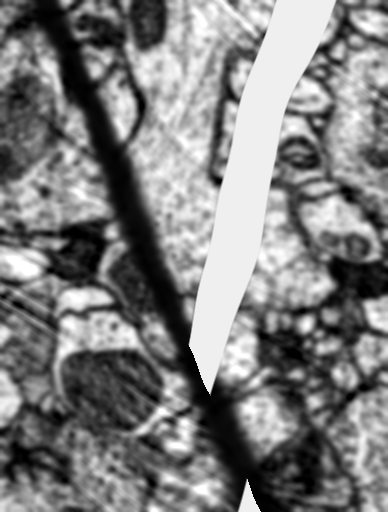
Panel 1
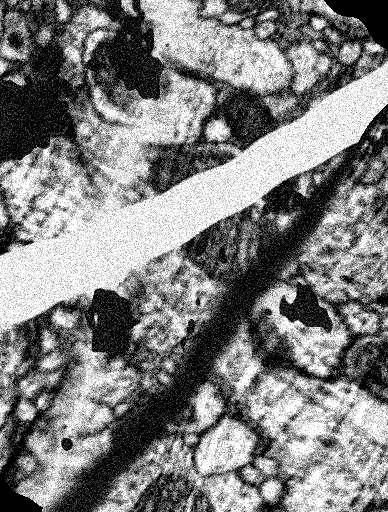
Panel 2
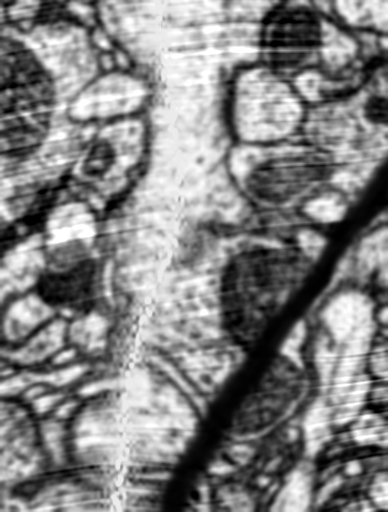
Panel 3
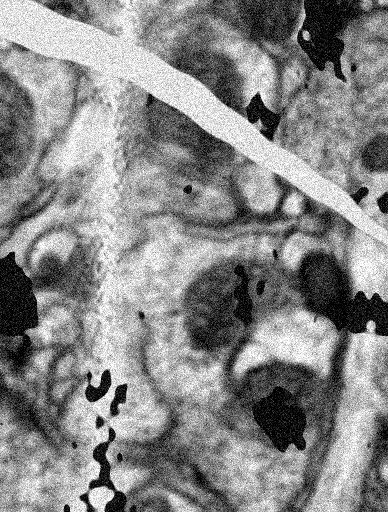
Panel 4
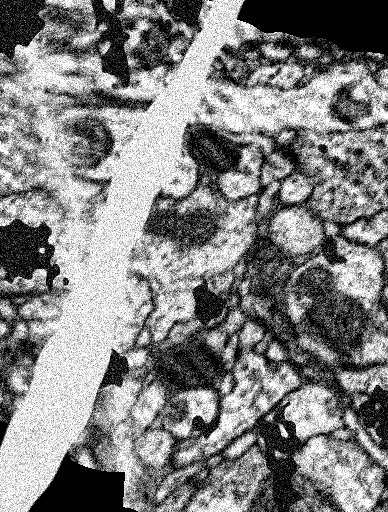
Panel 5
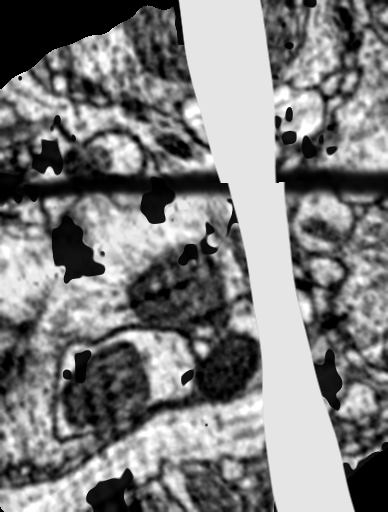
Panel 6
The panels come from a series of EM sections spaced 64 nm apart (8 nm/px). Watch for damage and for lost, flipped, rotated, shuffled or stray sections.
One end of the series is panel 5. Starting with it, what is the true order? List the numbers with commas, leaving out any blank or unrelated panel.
5, 4, 6, 2, 3, 1

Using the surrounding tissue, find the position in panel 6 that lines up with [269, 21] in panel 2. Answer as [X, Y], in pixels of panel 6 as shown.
[243, 475]

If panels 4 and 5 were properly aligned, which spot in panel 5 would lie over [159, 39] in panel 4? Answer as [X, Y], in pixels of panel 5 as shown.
[371, 353]

